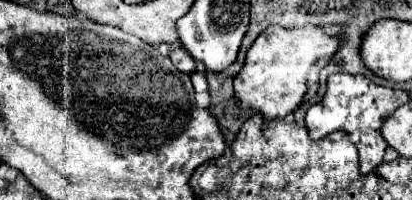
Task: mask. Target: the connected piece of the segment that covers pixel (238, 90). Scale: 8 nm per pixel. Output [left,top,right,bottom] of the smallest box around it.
[235,25,341,117]

